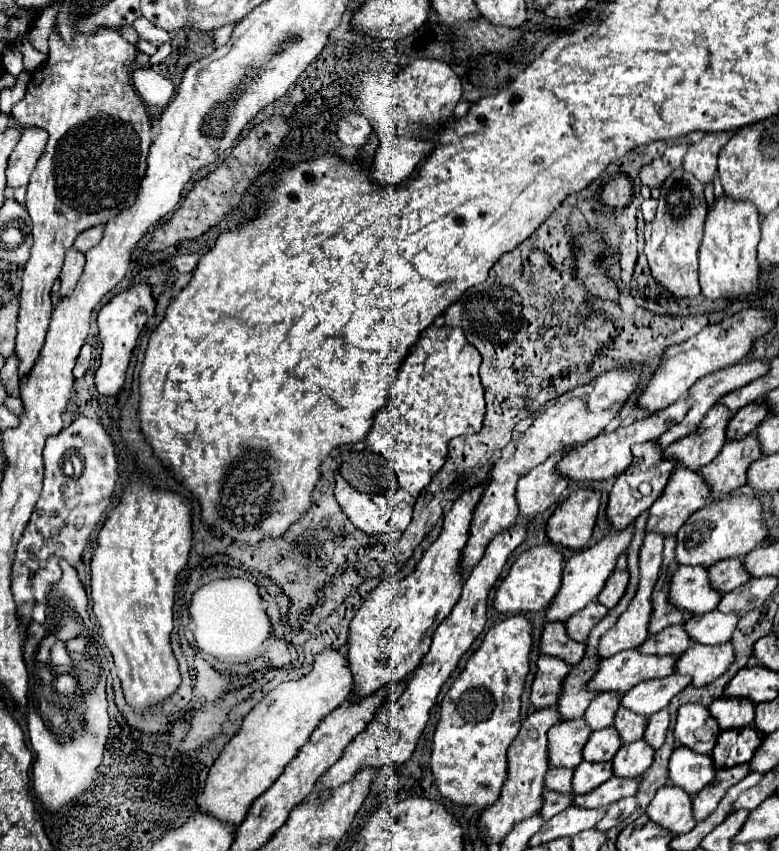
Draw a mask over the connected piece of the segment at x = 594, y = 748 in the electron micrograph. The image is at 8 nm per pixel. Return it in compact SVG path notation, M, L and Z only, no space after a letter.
M603 728L589 736L587 744L583 746L583 760L587 762L607 762L611 760L617 750L621 748L621 738L615 728Z

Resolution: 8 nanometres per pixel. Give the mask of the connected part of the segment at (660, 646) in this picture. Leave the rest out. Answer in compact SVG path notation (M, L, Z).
M671 626L663 632L659 632L657 636L647 638L647 642L643 642L643 646L639 646L639 654L655 654L655 656L679 656L683 654L683 650L687 650L691 646L691 640L687 636L687 632L683 630L683 626Z

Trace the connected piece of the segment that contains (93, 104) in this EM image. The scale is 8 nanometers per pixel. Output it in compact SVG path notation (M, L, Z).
M101 28L93 36L79 36L67 46L59 34L49 36L49 58L31 74L25 98L13 106L13 118L21 126L43 128L49 134L43 156L31 174L27 186L25 206L33 220L33 246L31 256L23 268L23 284L19 292L19 318L17 318L17 346L19 358L19 380L23 380L35 366L39 352L45 342L47 326L53 312L51 286L61 272L61 264L67 248L87 228L105 224L115 214L131 208L141 180L147 170L147 152L151 146L151 124L145 112L143 100L131 86L129 66L135 60L137 48L131 46L117 30Z

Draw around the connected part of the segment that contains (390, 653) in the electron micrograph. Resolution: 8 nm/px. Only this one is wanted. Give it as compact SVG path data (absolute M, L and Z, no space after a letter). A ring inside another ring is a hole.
M485 484L475 486L455 500L453 508L445 514L443 532L423 554L415 572L403 580L383 580L359 608L349 626L347 660L353 674L351 700L363 700L379 688L405 680L421 664L421 658L431 646L437 626L449 616L451 608L461 596L463 576L459 562L469 538L469 524L473 508L477 506Z

